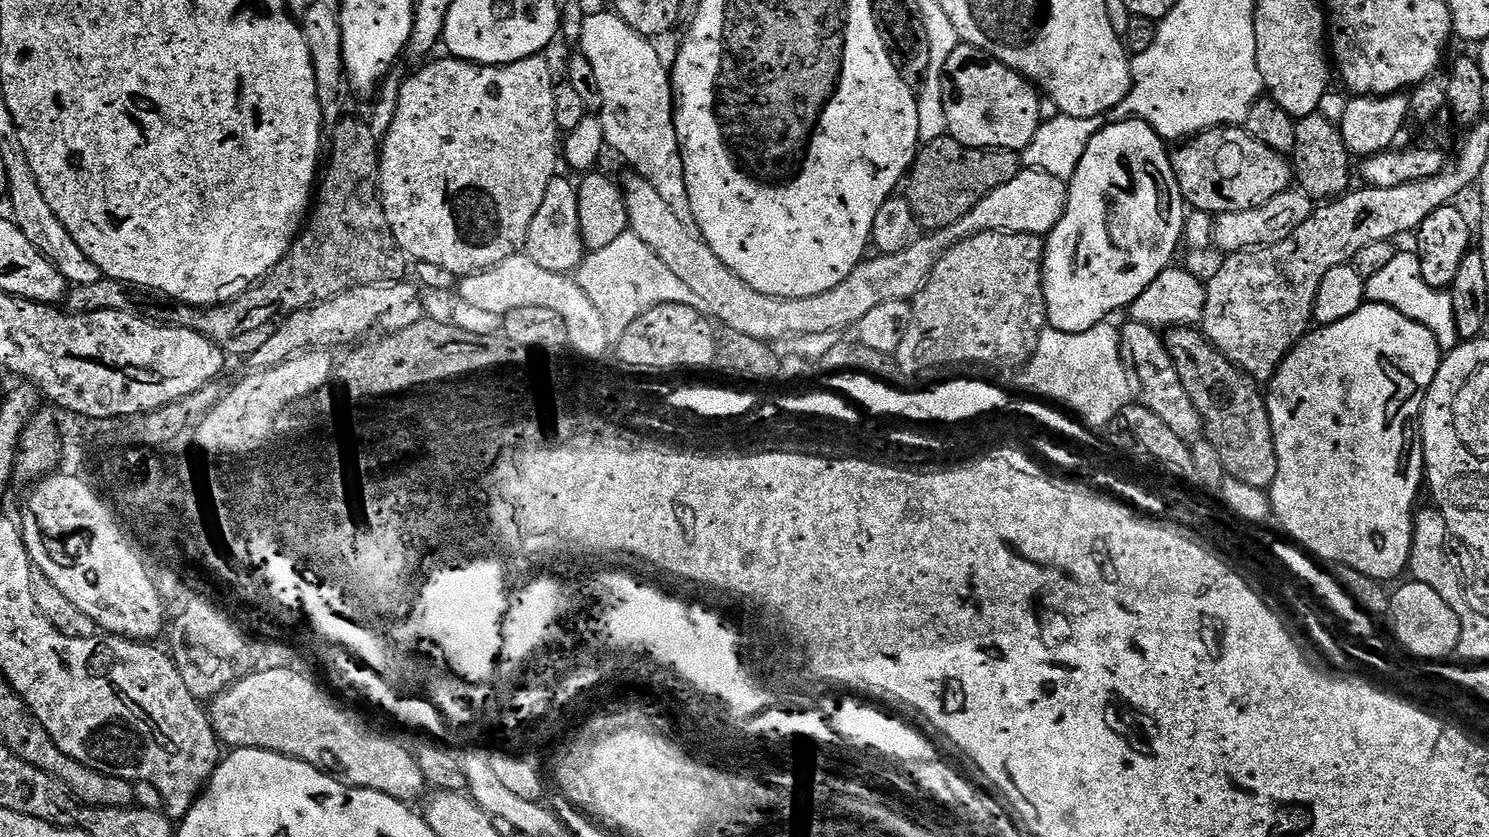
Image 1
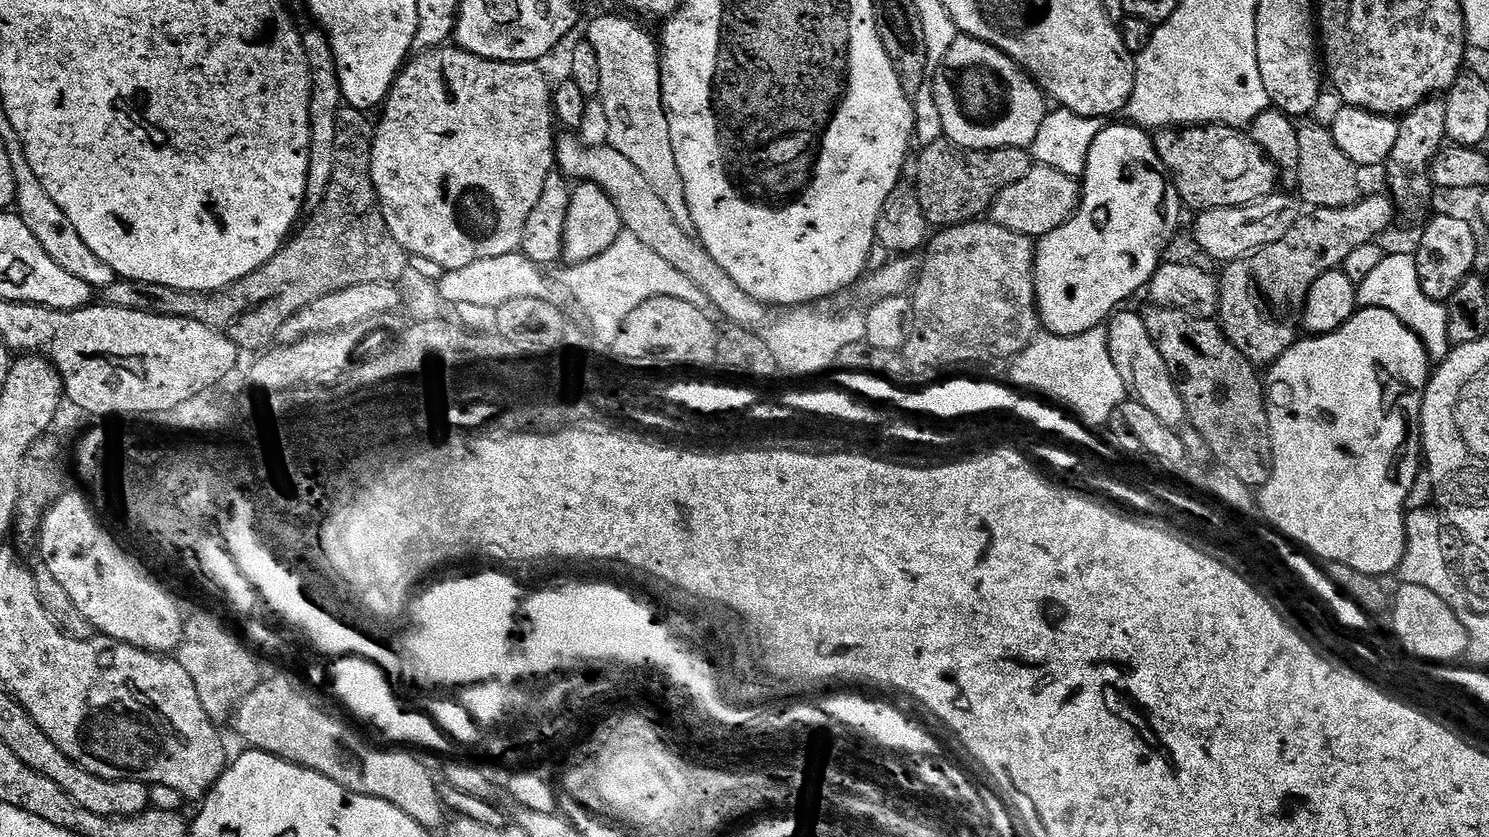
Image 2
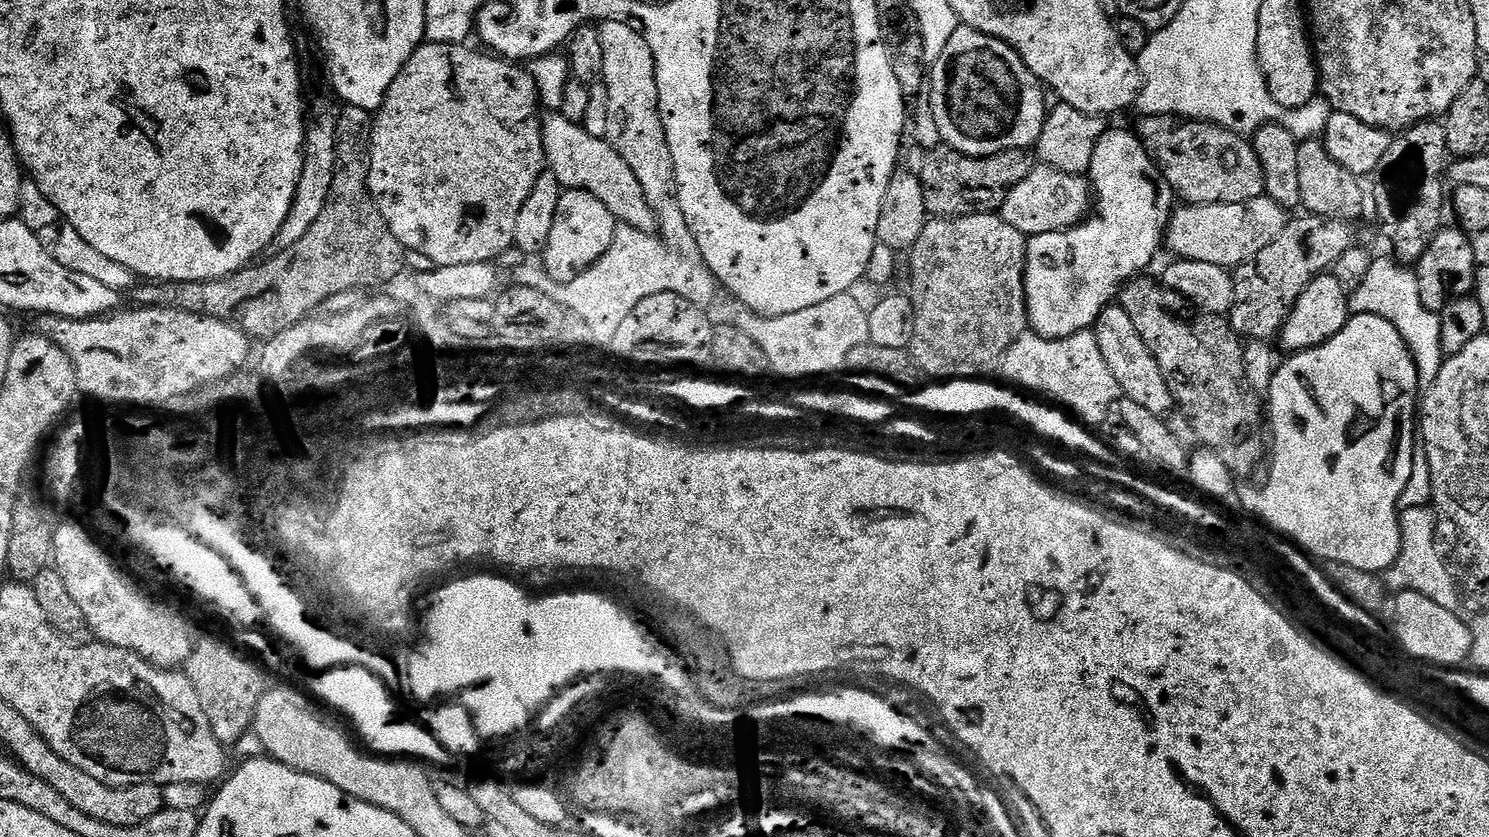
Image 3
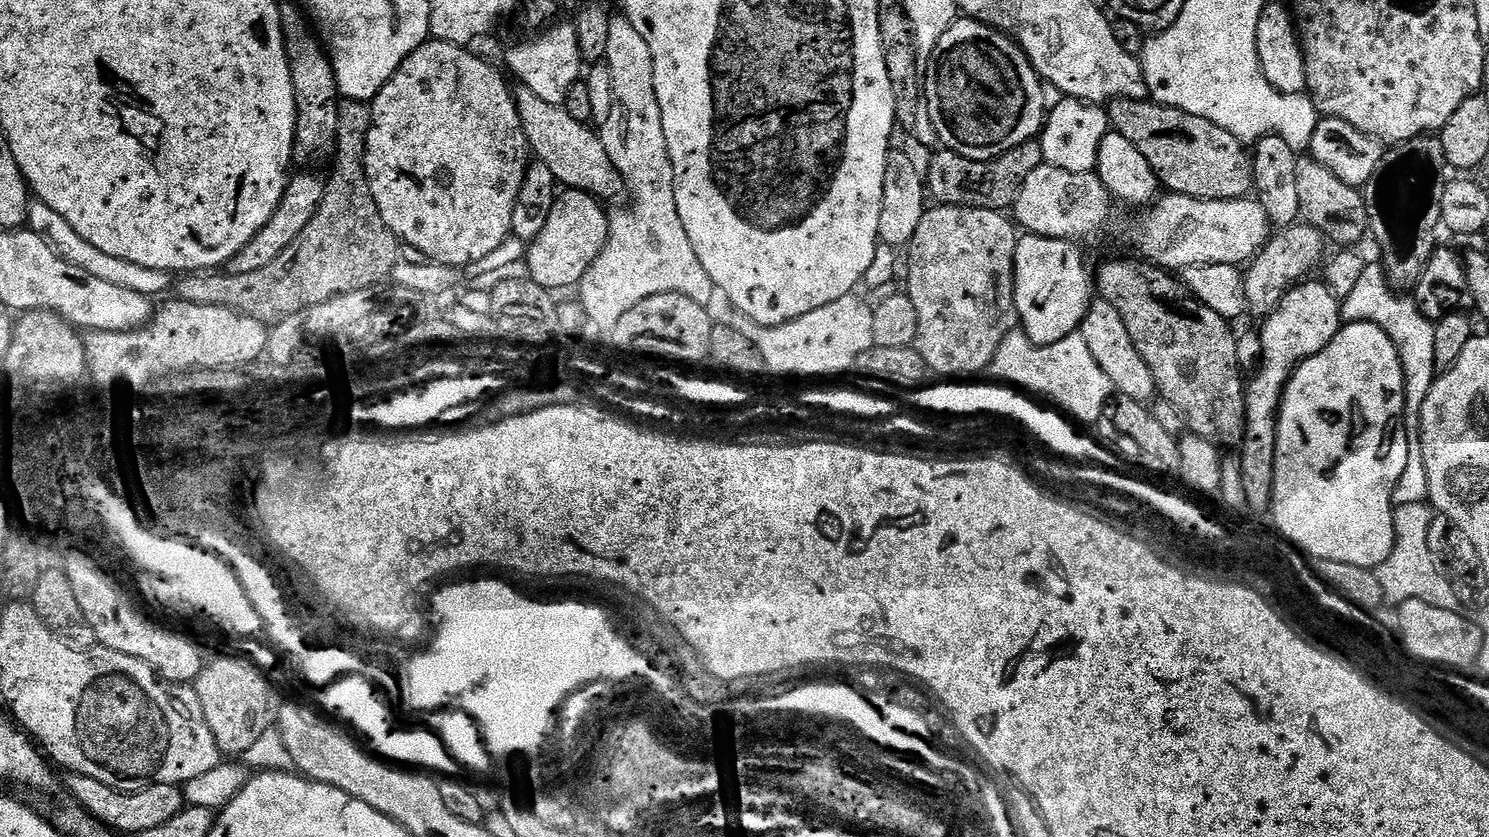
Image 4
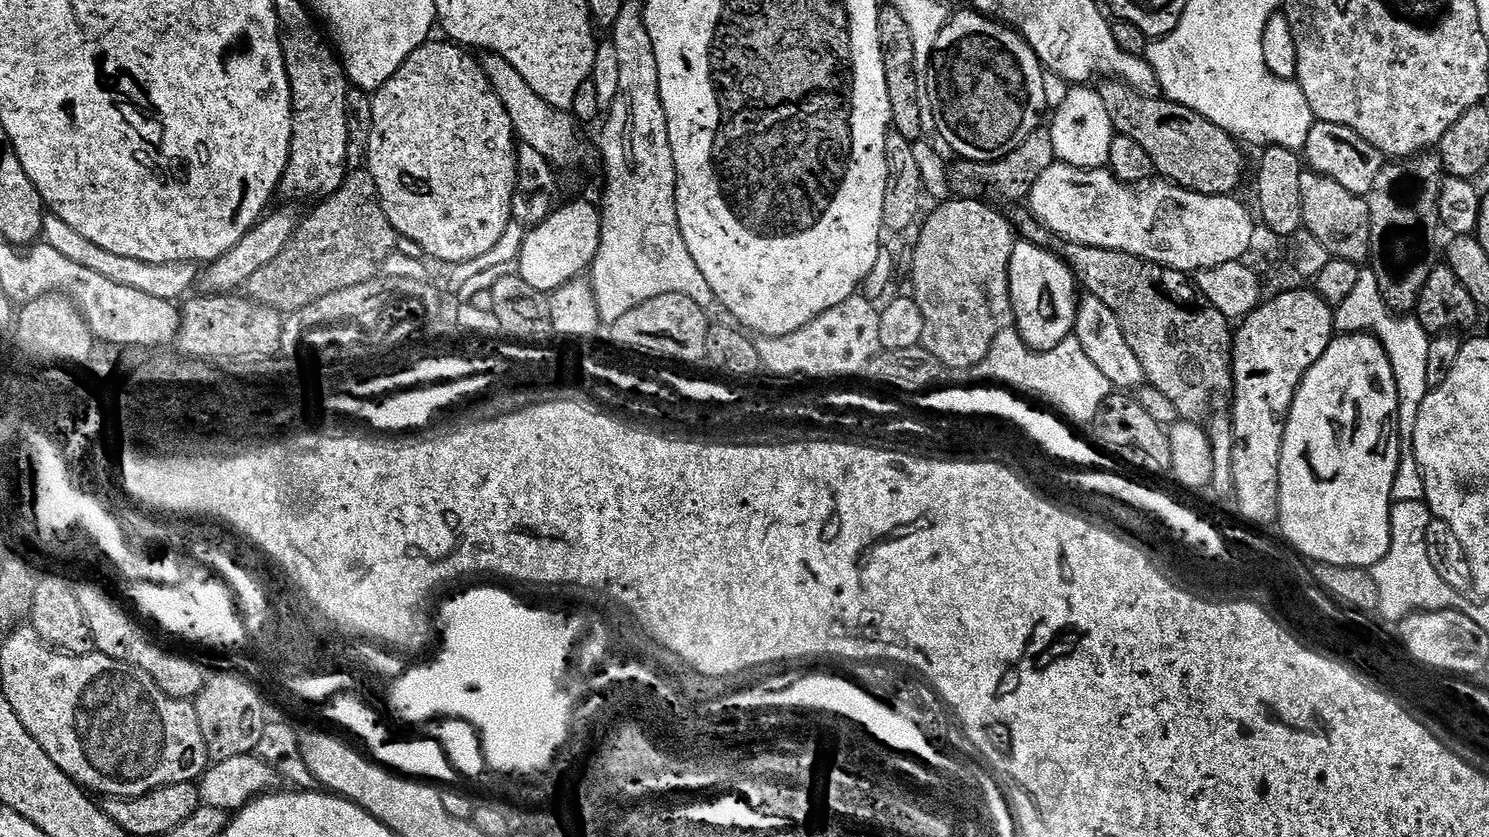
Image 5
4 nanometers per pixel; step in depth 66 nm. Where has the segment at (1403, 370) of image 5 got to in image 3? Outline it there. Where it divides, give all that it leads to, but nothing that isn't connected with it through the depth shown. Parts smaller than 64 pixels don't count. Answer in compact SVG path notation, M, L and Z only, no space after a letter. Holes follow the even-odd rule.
M1377 255L1373 259L1364 281L1350 293L1350 308L1358 316L1374 314L1378 318L1386 318L1386 322L1390 322L1390 326L1402 334L1406 346L1412 352L1421 385L1427 386L1437 378L1444 361L1440 346L1440 318L1437 313L1422 306L1415 271L1391 255L1388 256Z

